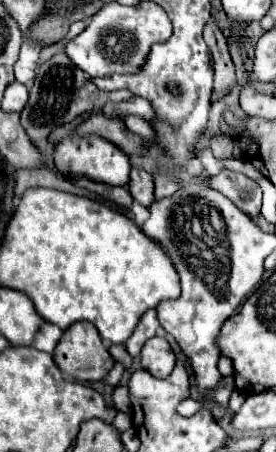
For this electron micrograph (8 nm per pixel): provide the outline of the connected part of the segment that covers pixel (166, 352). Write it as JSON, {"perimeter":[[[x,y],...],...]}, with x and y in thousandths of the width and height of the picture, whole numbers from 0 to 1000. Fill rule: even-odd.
{"perimeter":[[[572,743],[543,748],[522,761],[507,792],[514,792],[522,819],[536,819],[565,836],[616,832],[616,823],[638,805],[638,788],[623,779],[623,765],[609,761],[601,748],[572,748]]]}

